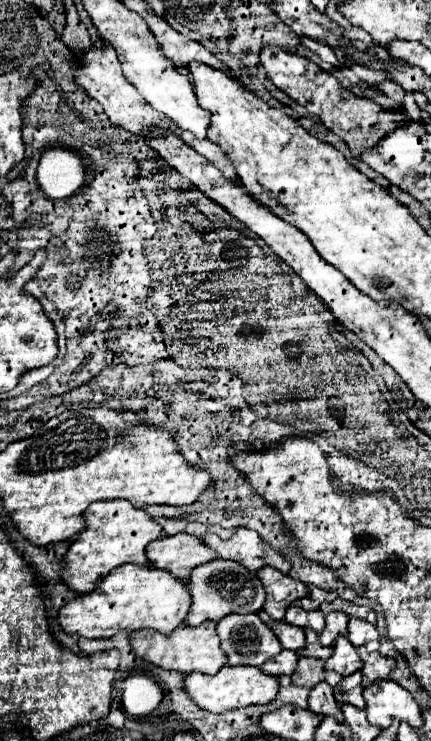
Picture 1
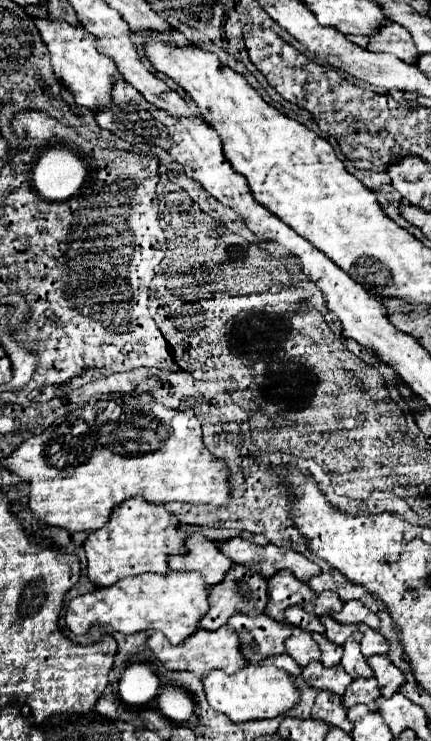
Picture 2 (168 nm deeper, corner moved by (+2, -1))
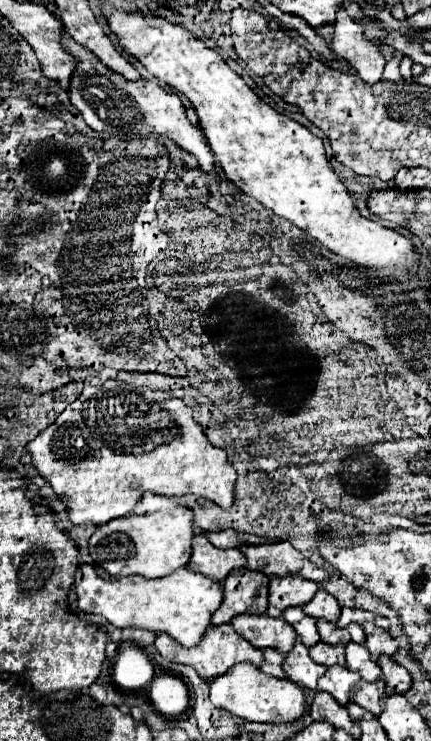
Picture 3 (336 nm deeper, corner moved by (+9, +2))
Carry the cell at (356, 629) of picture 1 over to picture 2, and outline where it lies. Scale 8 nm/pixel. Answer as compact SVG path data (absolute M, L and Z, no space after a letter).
M358 623L358 629L364 635L362 641L360 641L360 647L362 647L364 657L370 657L370 655L386 655L388 653L390 645L388 645L388 641L378 631L370 629L366 623Z

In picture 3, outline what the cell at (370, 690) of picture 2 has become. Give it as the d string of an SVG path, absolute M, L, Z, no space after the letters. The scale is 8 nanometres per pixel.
M385 680L361 682L361 690L353 694L353 702L369 710L373 716L381 714L381 698L385 696Z

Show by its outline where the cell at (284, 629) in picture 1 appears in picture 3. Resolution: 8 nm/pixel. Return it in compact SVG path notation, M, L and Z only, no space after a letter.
M297 640L293 650L287 654L283 668L287 672L287 678L291 678L299 686L309 688L313 692L317 692L317 680L327 672L325 666L311 660L309 650L307 650L307 646L301 644L301 640Z

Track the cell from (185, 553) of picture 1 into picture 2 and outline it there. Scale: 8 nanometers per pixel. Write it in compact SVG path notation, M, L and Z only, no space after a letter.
M196 533L186 539L184 553L168 555L168 567L198 571L208 585L214 585L216 581L222 581L224 573L232 567L232 561L220 553L214 541Z

